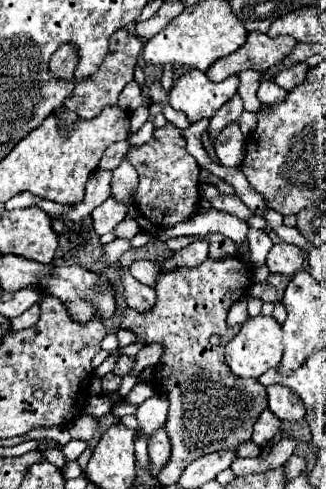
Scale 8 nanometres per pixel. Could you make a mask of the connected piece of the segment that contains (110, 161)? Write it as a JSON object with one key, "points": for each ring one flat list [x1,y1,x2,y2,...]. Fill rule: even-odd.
{"points":[[118,141,118,143,110,145,106,149,106,153,102,155,102,159,100,159,100,169,108,169,108,171,116,169,122,163,122,159,124,159,124,155,126,155,128,149,130,149,128,141]]}

